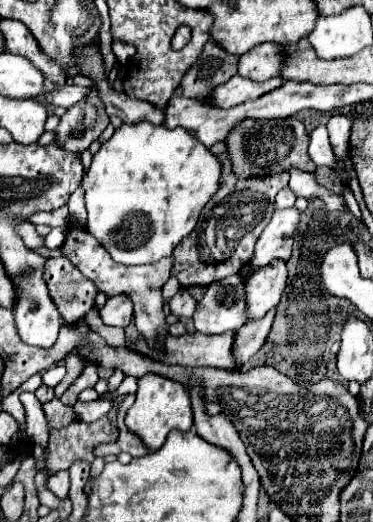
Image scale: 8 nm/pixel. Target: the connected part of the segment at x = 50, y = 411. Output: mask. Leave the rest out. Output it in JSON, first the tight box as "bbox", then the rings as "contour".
{"bbox":[42,399,74,429],"contour":[[[52,399],[52,401],[44,403],[42,409],[44,409],[48,425],[54,427],[54,429],[60,429],[60,427],[68,425],[68,421],[74,419],[74,409],[66,407],[60,399]]]}

